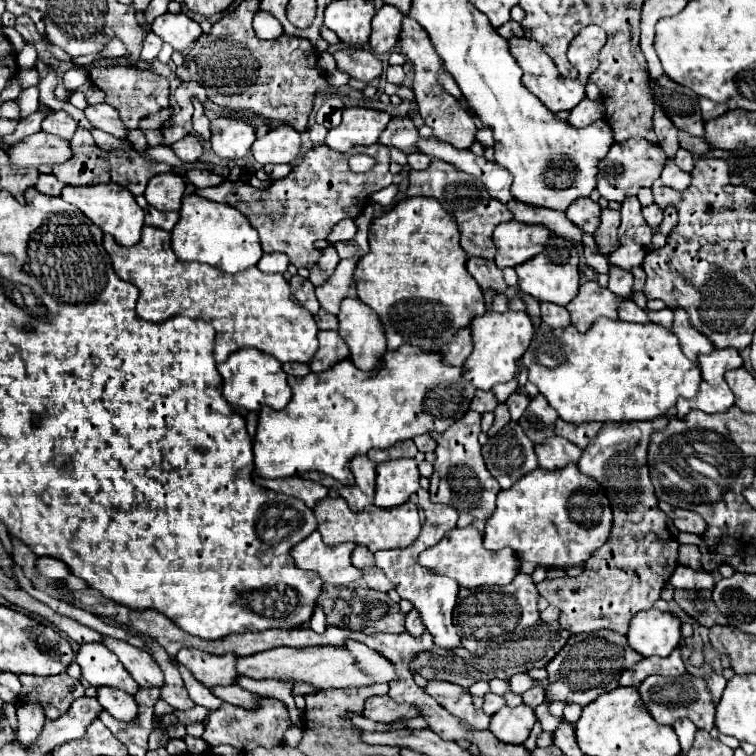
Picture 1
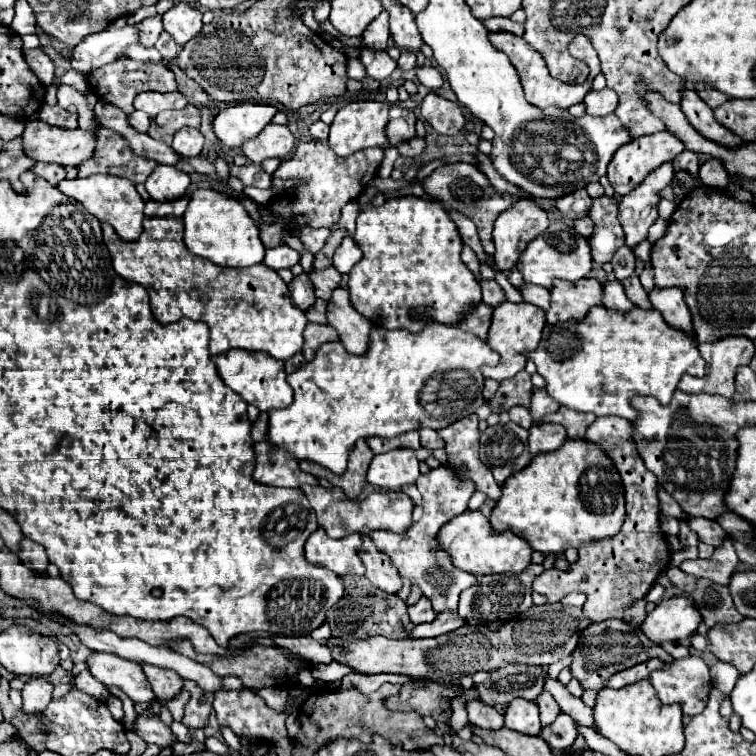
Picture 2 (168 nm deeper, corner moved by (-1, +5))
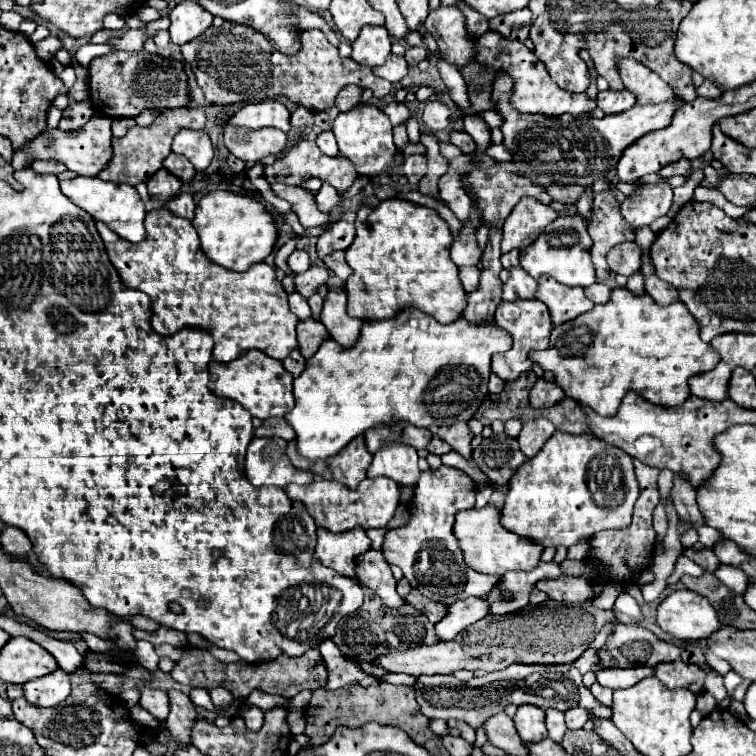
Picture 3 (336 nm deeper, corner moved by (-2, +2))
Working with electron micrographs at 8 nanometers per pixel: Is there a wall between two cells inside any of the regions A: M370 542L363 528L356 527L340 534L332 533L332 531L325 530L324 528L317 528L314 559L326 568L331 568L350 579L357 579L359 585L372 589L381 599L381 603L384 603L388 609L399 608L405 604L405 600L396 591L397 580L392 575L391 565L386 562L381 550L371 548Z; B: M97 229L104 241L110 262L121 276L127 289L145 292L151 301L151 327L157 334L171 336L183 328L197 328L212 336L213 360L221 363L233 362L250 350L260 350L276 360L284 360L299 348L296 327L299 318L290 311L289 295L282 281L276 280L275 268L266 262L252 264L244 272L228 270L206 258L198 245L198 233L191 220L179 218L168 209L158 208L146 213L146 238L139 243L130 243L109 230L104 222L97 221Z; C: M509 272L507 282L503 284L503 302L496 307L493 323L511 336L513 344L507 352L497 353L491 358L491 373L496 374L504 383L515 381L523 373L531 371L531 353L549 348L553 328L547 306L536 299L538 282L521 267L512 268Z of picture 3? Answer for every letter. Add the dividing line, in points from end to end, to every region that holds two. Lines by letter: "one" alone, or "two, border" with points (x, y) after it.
A: two, border (370, 548), (356, 559), (355, 573), (357, 578)
B: one
C: two, border (535, 299), (519, 299), (503, 301)

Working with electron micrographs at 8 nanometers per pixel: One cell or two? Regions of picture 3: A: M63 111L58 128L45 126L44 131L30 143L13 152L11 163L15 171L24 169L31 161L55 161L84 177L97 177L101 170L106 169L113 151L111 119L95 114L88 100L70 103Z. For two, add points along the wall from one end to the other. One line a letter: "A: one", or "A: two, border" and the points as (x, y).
A: two, border (94, 112), (78, 128), (72, 130), (57, 128)

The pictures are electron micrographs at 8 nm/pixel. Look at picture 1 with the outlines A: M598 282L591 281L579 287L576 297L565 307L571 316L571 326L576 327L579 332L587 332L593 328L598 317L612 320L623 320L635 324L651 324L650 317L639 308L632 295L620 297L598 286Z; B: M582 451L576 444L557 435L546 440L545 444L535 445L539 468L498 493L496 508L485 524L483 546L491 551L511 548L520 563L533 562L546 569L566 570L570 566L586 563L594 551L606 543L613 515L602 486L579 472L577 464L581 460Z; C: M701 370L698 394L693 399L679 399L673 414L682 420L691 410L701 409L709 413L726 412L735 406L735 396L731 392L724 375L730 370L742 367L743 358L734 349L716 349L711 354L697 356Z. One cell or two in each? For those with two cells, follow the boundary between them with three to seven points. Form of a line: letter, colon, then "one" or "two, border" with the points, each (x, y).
A: two, border (631, 301), (626, 300), (617, 310), (619, 319)
B: two, border (576, 465), (571, 463), (561, 470), (553, 471), (539, 467)
C: one

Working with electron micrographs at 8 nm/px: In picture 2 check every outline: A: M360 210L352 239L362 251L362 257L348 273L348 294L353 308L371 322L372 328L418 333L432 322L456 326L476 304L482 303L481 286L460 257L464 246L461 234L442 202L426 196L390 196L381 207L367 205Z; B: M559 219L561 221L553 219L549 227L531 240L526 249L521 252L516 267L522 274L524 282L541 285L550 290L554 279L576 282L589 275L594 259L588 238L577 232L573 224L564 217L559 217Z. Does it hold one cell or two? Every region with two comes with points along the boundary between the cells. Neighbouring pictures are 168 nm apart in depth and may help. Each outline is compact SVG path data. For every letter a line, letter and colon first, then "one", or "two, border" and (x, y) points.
A: one
B: one

